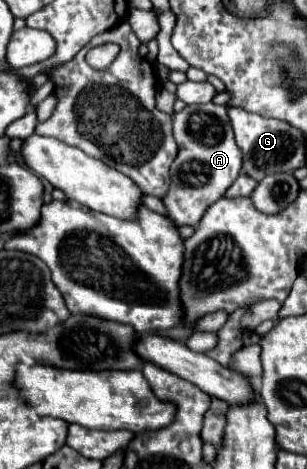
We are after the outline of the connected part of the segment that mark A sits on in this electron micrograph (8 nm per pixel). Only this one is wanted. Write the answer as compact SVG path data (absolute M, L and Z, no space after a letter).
M186 105L180 113L172 115L172 123L174 139L178 143L178 157L172 163L168 193L162 197L162 203L166 207L166 217L176 227L194 227L206 209L216 203L240 175L242 153L234 141L232 125L224 105Z

